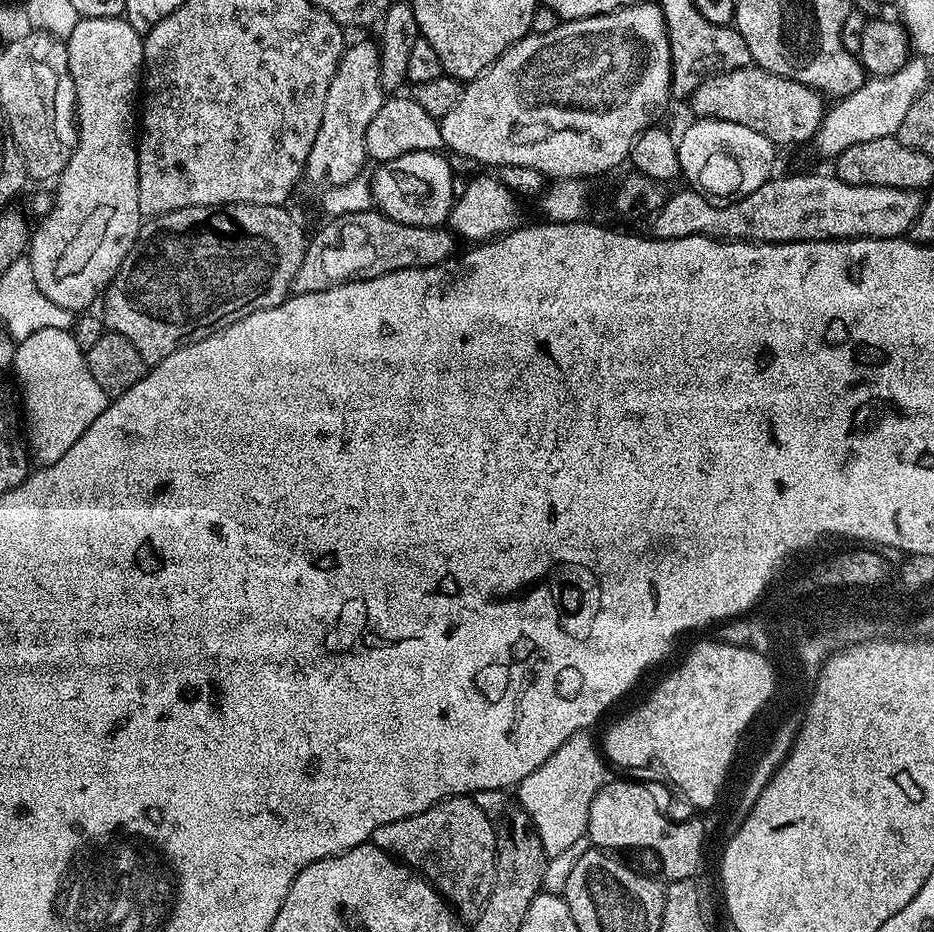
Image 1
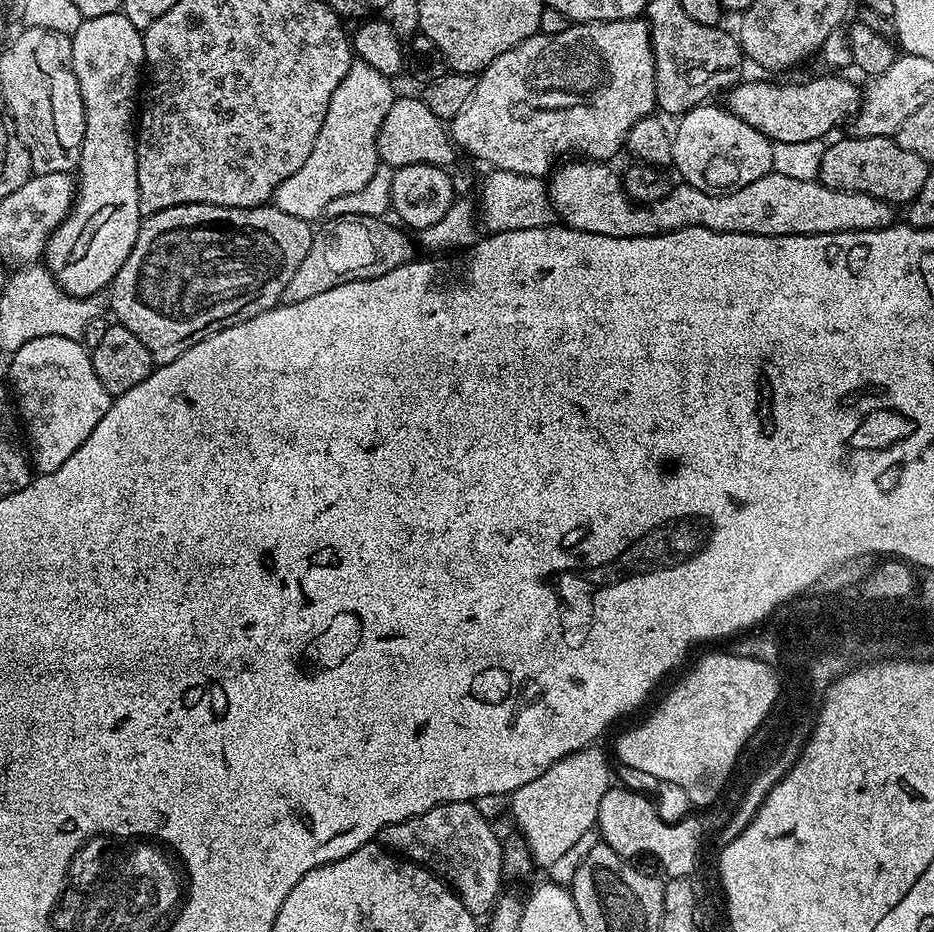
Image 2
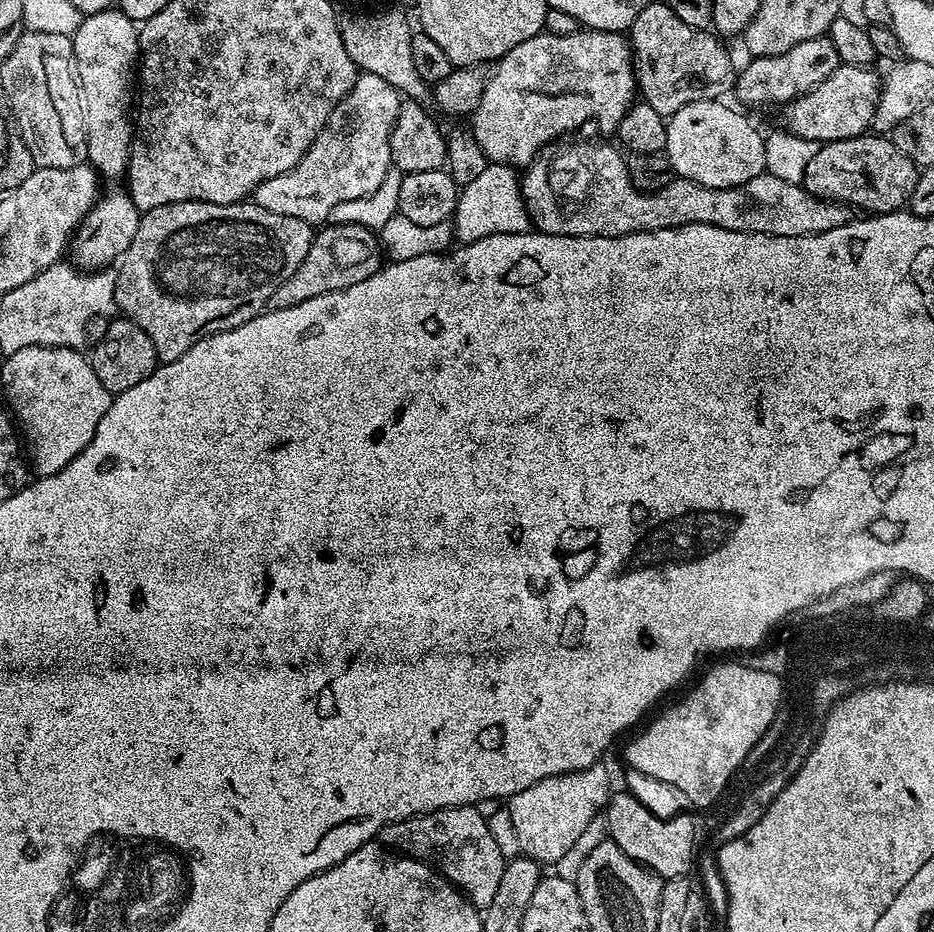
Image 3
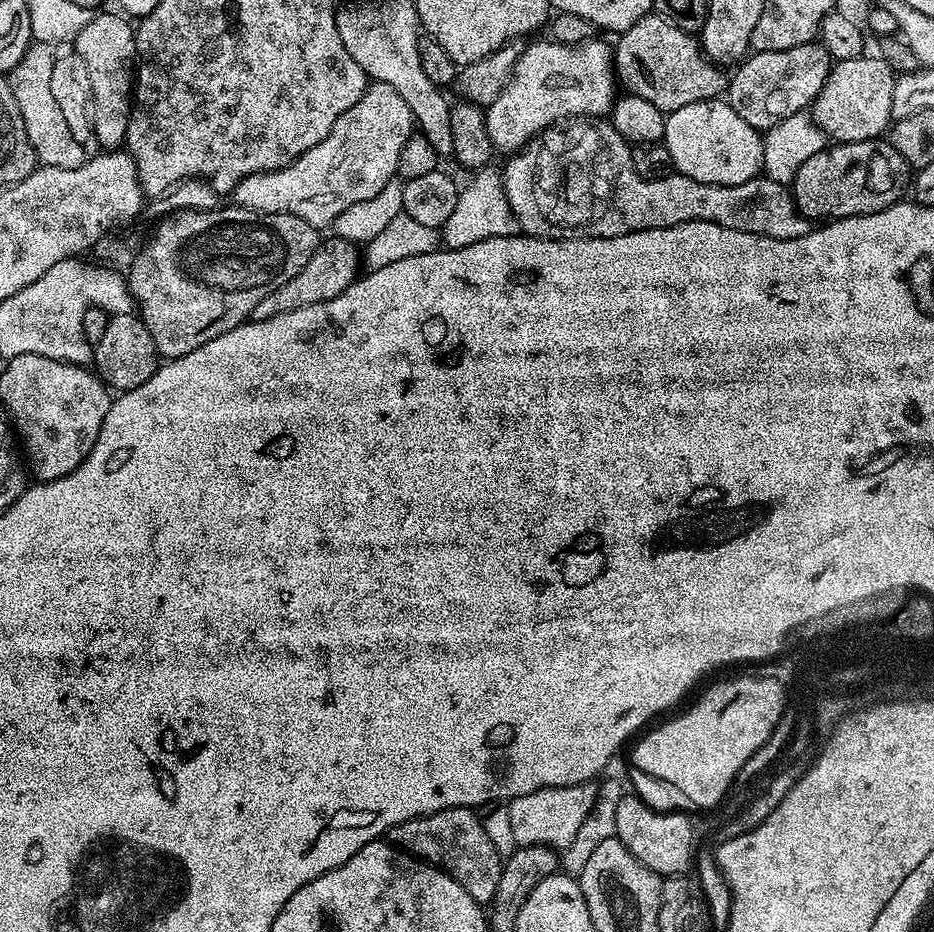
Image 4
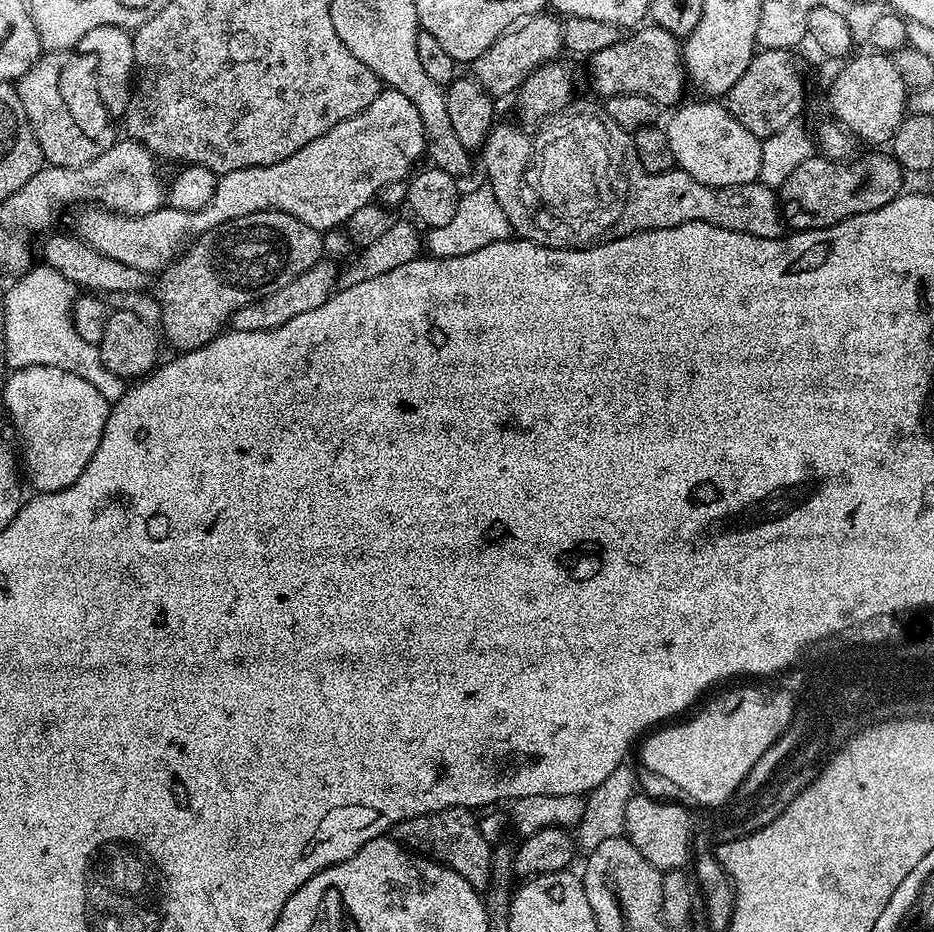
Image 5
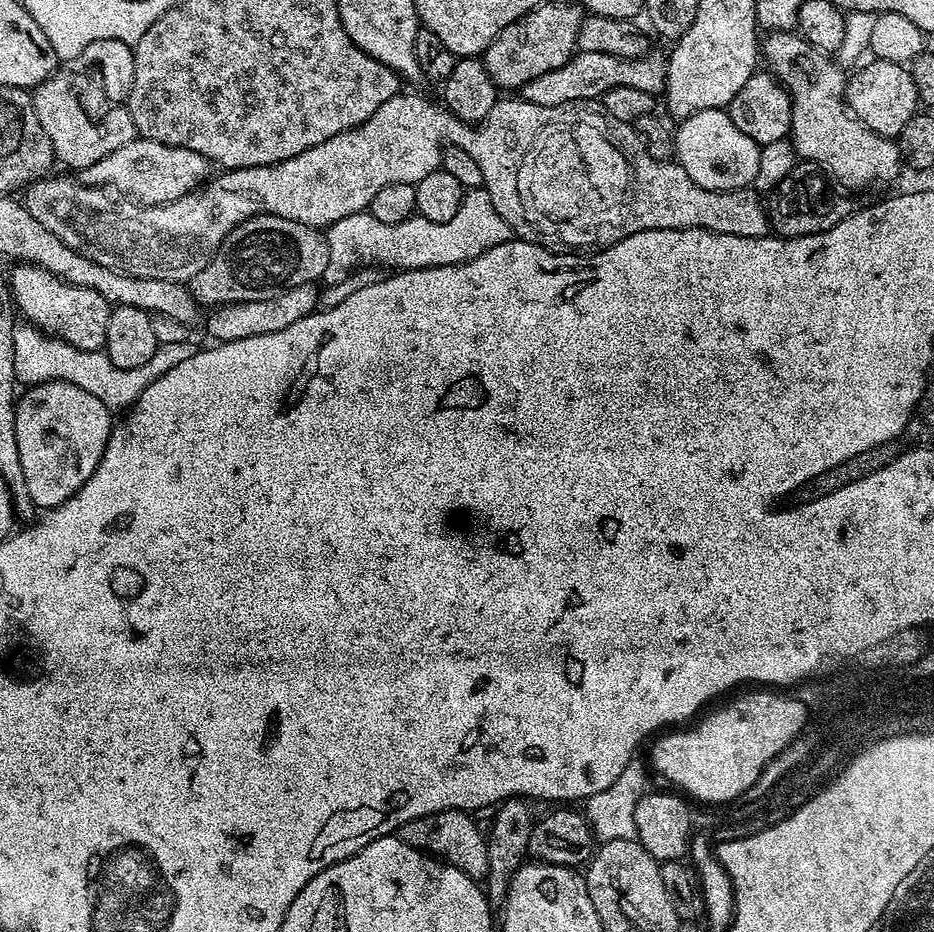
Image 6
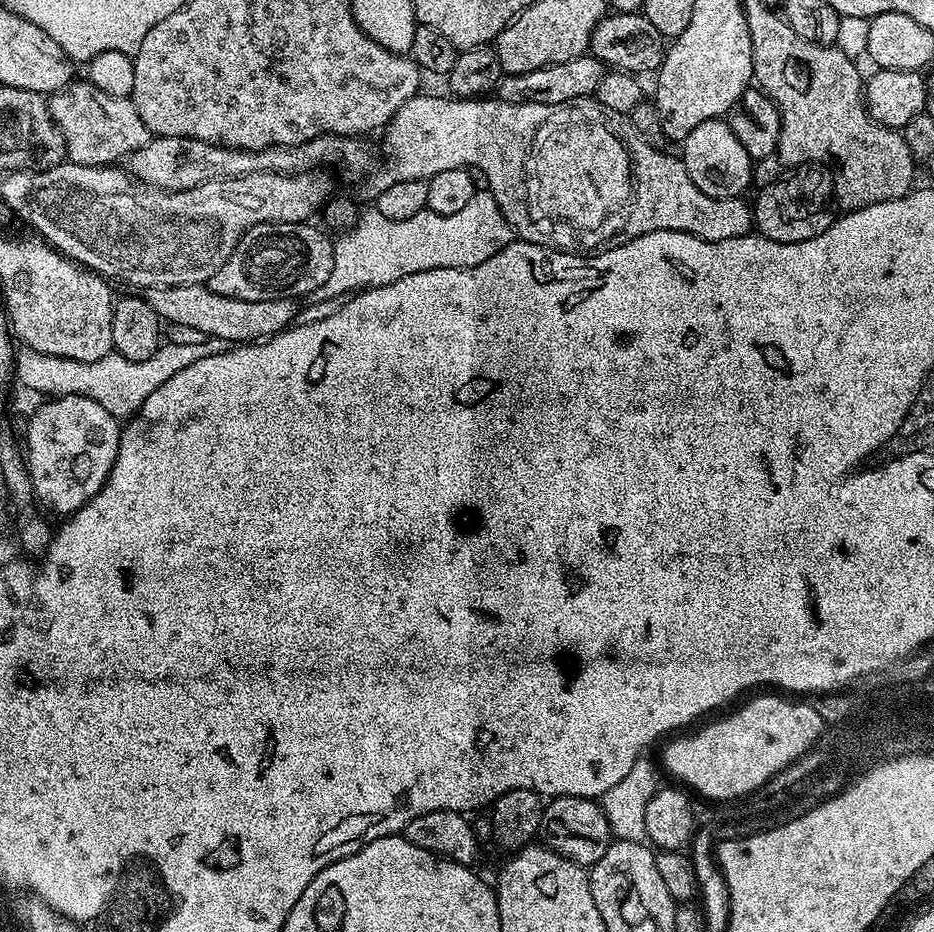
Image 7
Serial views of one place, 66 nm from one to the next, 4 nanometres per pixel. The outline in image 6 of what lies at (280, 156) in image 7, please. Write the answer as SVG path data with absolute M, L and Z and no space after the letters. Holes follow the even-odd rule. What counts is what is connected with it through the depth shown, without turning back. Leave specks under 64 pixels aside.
M137 138L114 150L114 154L106 154L106 158L88 168L79 169L78 179L82 184L107 186L125 197L135 198L141 204L169 204L197 191L209 179L208 168L208 159L194 150Z

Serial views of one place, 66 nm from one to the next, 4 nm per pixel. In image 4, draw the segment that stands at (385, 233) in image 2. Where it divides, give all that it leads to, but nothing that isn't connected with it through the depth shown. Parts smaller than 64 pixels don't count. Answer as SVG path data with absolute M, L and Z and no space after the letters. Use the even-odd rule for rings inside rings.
M331 238L325 239L317 248L316 253L286 282L286 286L278 286L276 292L266 294L258 306L254 306L251 314L252 320L266 320L268 318L278 318L280 314L286 314L290 310L302 310L302 306L314 306L318 302L326 302L330 298L338 298L350 287L355 280L361 275L362 269L362 252L355 243L349 240Z

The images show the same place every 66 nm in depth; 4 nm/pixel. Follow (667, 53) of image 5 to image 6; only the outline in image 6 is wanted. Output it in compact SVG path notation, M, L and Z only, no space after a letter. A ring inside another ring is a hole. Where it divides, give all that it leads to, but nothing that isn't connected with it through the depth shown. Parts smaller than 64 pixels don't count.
M650 50L638 58L618 58L614 54L590 54L577 51L558 70L550 70L518 89L519 99L530 102L534 106L562 106L581 102L596 102L610 90L618 86L630 86L634 90L646 90L653 94L664 91L664 83L668 77L668 61L656 50Z

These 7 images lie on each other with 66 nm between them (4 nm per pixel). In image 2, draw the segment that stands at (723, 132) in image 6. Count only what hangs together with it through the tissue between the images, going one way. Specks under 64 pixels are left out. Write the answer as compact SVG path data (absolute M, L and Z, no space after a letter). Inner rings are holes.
M705 102L679 117L672 138L672 164L680 171L679 179L703 192L723 194L733 192L758 178L767 176L772 169L772 145L754 126L746 126L727 107L715 108Z

